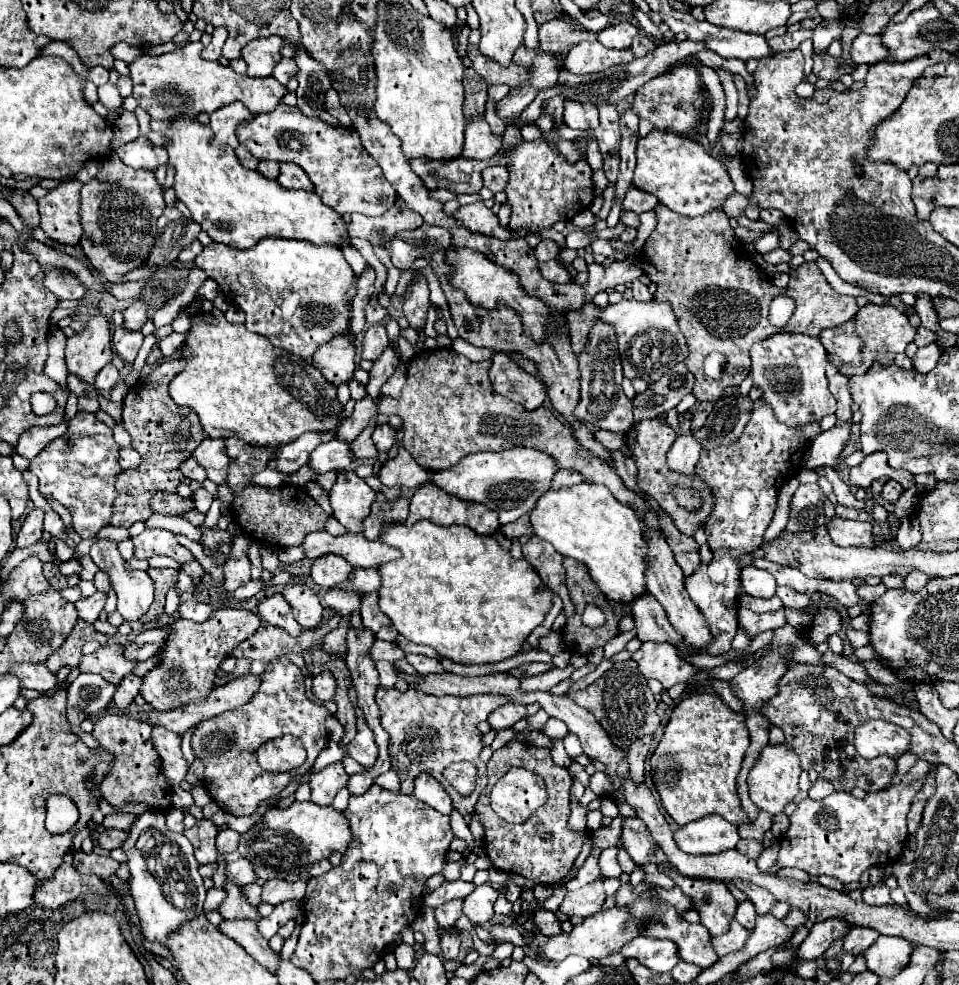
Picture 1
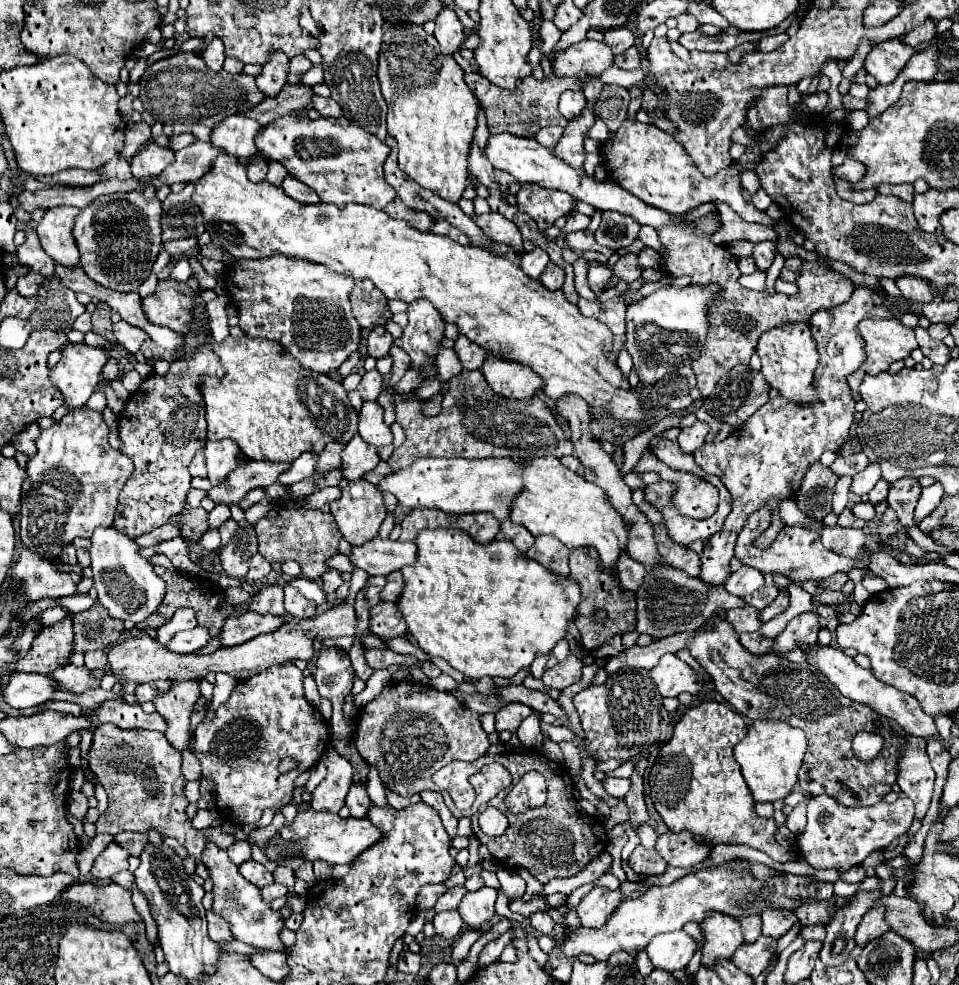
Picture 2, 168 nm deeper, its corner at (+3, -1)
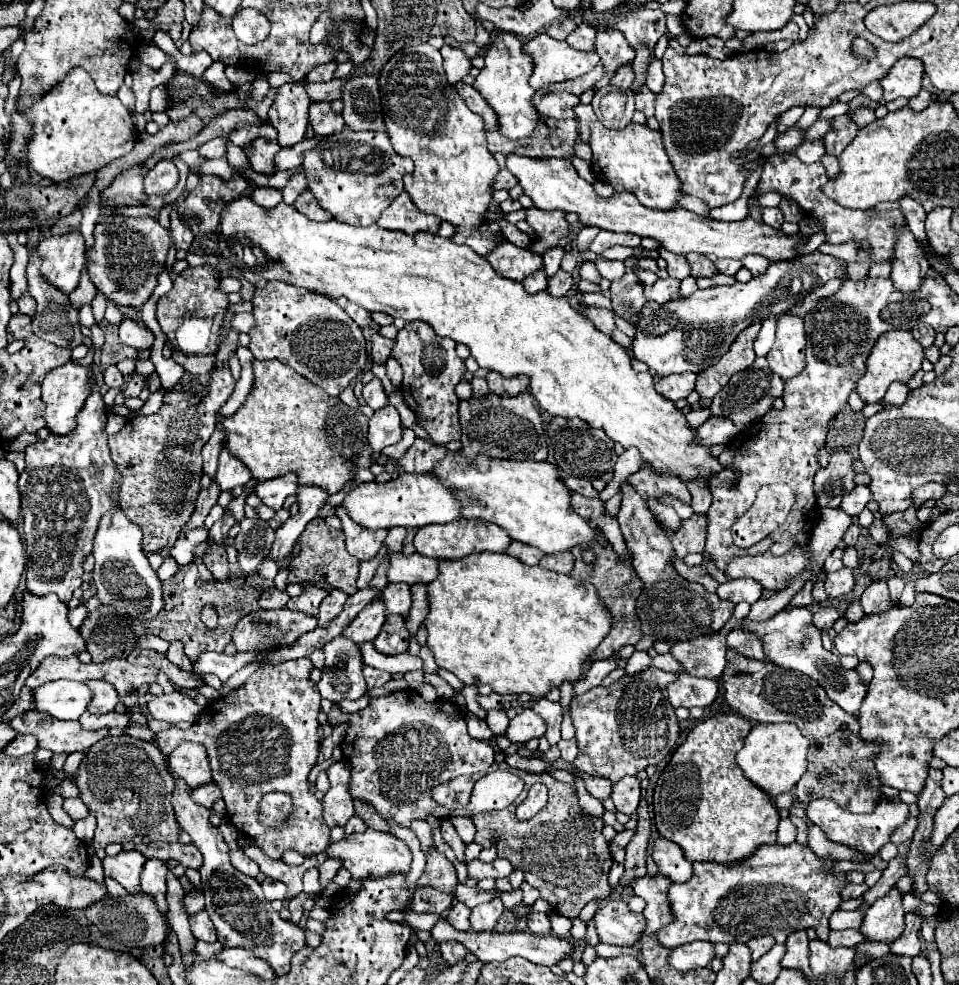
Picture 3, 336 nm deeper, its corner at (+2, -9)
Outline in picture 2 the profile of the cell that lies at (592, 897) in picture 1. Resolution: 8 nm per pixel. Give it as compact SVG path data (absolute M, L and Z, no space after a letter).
M603 887L591 889L583 897L583 901L577 905L577 913L581 917L583 927L601 929L605 925L605 921L615 913L617 905L621 905L621 901L623 901L621 889L617 889L617 891L603 889Z

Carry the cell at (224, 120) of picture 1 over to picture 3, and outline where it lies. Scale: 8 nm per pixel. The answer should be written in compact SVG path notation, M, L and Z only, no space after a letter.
M256 137L248 145L242 147L252 169L258 173L272 173L272 157L280 151L280 145L276 141L268 141L264 137Z

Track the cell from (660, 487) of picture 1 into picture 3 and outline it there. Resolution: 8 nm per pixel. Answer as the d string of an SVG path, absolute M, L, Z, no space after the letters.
M692 515L692 519L684 519L678 531L670 531L664 525L660 525L662 531L668 535L672 549L676 557L684 557L688 553L702 553L706 543L706 529L708 529L708 517L706 515Z

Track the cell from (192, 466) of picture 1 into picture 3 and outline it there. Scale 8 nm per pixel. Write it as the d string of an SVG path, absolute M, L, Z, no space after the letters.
M216 429L210 437L210 441L204 445L202 449L202 457L204 457L204 473L208 477L214 477L216 473L216 465L218 465L218 453L222 451L222 429Z

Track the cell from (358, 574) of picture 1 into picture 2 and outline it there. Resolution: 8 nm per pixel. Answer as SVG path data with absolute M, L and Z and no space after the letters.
M395 571L395 573L387 575L387 585L385 585L383 593L381 593L381 599L383 599L383 601L393 601L393 603L397 603L397 597L401 597L403 585L405 585L405 581L403 581L403 577L401 577L401 571Z

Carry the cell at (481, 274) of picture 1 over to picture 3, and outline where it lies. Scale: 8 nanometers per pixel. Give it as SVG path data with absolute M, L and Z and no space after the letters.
M242 195L234 201L228 201L224 203L222 211L220 211L220 231L218 231L218 249L222 253L224 259L228 259L232 265L236 265L238 269L242 271L252 271L252 273L258 273L262 275L264 279L280 279L280 281L288 281L288 283L294 283L298 287L304 287L304 289L314 289L314 291L320 291L320 293L328 293L332 297L348 297L350 301L362 305L364 309L368 311L382 311L382 313L388 313L392 317L400 317L404 321L426 321L438 337L448 337L456 343L462 343L470 349L472 357L478 361L480 367L486 367L490 371L496 371L504 377L516 377L516 375L528 375L530 377L530 391L532 395L542 401L542 409L552 415L552 417L564 417L564 419L572 419L572 417L580 417L584 419L586 423L590 423L592 427L598 427L598 429L604 429L608 433L608 437L616 443L620 443L624 449L628 447L638 447L640 453L642 453L642 459L646 463L650 463L656 471L672 471L674 475L678 475L682 481L690 481L690 479L696 479L696 477L710 477L712 473L716 473L720 467L718 459L710 457L710 449L708 447L700 447L700 445L694 445L694 431L688 427L686 423L686 417L684 413L672 403L672 401L666 401L662 395L656 393L654 389L654 379L650 373L636 373L630 365L630 357L626 353L624 347L620 347L616 341L612 341L608 335L604 335L600 329L596 329L592 325L592 321L588 317L584 317L578 309L572 309L572 305L568 303L566 297L562 299L556 299L552 297L548 291L540 291L536 295L530 295L526 293L524 285L518 283L518 281L512 281L512 279L506 279L502 275L498 275L492 265L488 263L486 257L474 253L468 245L456 245L452 243L452 239L444 239L440 235L430 235L430 233L416 233L416 235L408 235L404 231L390 231L390 229L382 229L378 225L370 225L370 227L356 227L356 225L348 225L348 223L342 223L342 221L336 221L336 219L330 219L330 221L312 221L308 217L304 217L302 213L296 211L294 205L288 205L288 203L278 203L276 207L272 209L264 209L260 205L256 205L252 201L252 197L248 195Z

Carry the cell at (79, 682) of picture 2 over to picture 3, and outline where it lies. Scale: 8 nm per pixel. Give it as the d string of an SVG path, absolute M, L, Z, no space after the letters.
M84 681L92 691L92 699L88 703L90 713L110 713L118 703L116 689L106 681Z

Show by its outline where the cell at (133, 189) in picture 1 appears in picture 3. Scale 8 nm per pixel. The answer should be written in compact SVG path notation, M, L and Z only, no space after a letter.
M104 213L100 215L100 221L94 229L94 245L86 249L88 277L110 301L140 309L156 287L156 279L164 267L170 245L170 231L152 217L124 217Z

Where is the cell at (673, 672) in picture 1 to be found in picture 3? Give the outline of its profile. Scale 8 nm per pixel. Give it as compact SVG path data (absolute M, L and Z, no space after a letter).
M680 673L676 681L666 685L666 691L672 707L706 707L716 699L718 681L698 679L688 673Z

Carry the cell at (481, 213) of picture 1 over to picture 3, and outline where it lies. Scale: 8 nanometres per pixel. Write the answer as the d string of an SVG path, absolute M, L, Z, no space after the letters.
M500 241L490 253L488 253L490 265L506 279L522 281L534 269L542 267L542 255L532 253L530 249L520 249L512 245L510 241Z

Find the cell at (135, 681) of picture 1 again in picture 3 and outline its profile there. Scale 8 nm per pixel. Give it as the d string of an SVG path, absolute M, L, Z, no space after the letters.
M180 691L162 693L162 695L148 693L146 705L154 719L166 723L180 723L180 721L194 723L202 713L202 707L190 695Z

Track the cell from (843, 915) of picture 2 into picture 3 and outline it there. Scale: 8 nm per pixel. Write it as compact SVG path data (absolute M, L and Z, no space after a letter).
M894 857L894 859L888 863L888 869L882 873L880 881L878 881L872 889L868 889L868 891L864 893L864 897L862 897L864 903L858 907L858 911L864 913L878 897L884 897L884 895L896 885L896 881L898 881L902 875L906 875L906 863L904 863L904 859Z

